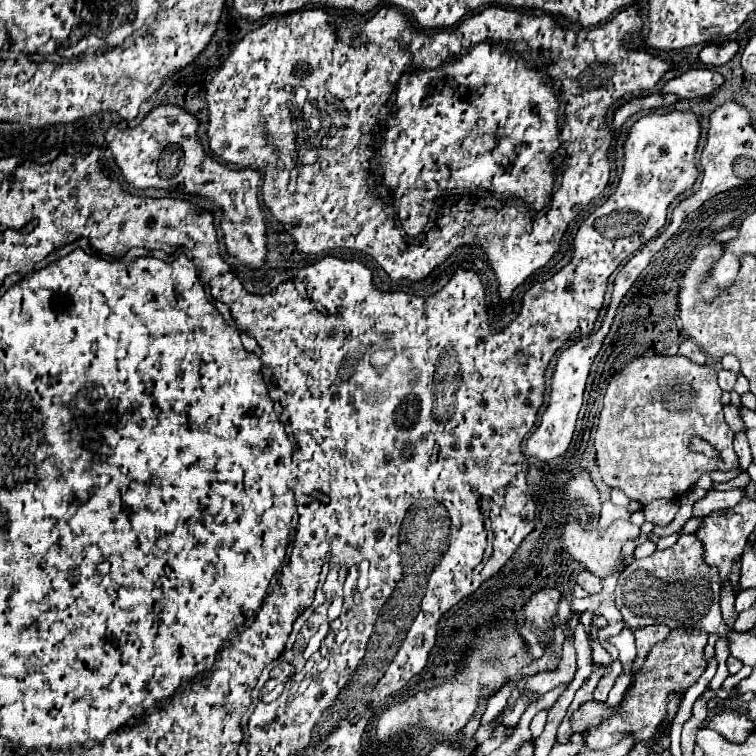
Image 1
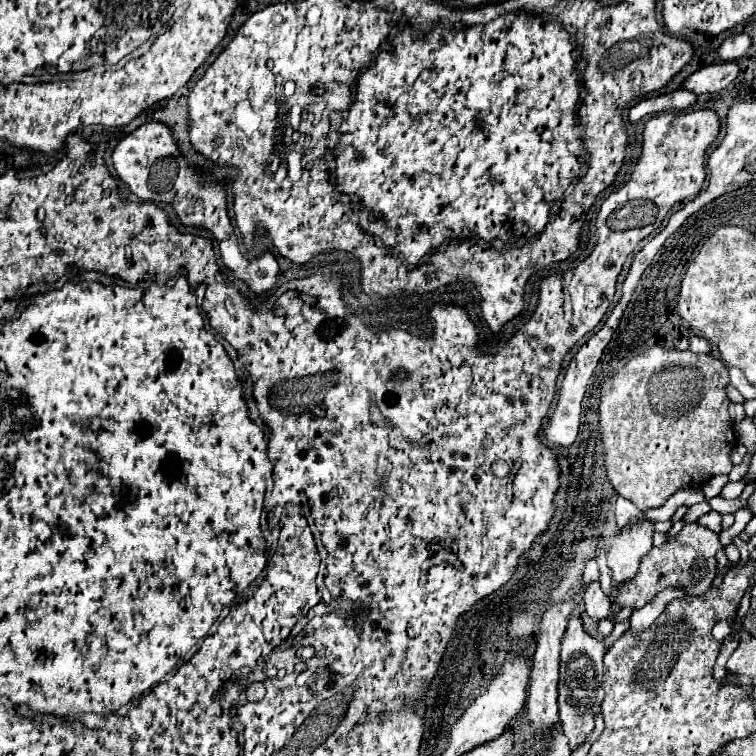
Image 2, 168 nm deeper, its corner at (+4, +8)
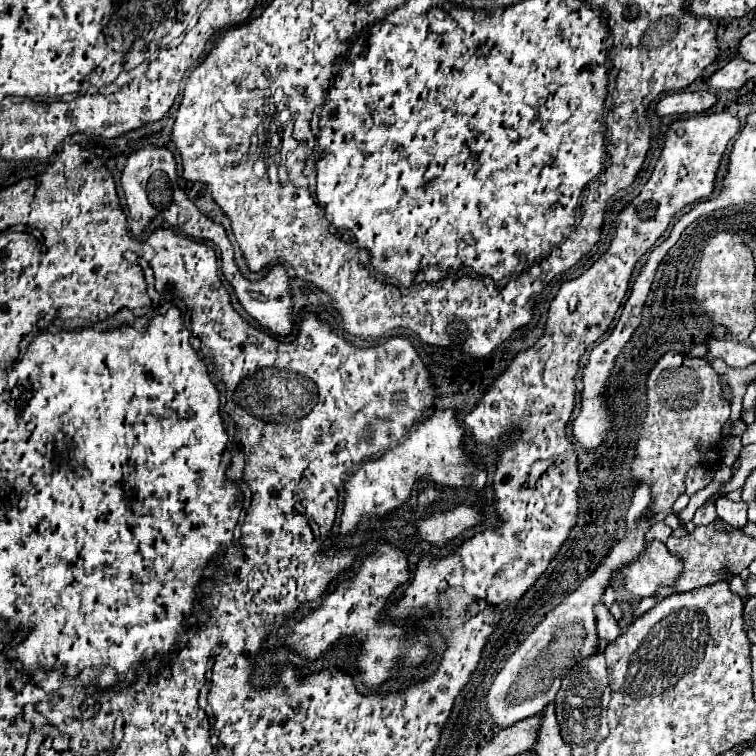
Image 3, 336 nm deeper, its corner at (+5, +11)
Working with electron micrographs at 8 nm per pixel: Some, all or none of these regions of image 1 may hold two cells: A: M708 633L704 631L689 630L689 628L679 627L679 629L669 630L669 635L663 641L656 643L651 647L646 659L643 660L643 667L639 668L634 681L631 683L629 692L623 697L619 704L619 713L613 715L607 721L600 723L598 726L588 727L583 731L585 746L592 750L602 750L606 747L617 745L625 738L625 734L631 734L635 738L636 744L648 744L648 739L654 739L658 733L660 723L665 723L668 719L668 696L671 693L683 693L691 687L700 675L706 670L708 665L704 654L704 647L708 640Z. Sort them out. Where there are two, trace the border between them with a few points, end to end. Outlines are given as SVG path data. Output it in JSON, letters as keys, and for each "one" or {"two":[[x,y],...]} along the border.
{"A":"one"}

